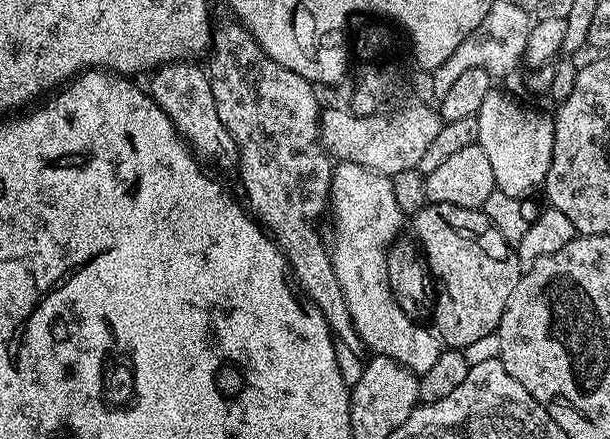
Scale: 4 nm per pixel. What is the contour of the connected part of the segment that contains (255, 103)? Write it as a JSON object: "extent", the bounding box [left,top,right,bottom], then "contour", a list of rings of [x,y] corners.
{"extent":[207,19,363,352],"contour":[[[229,19],[226,25],[218,24],[214,28],[209,59],[207,72],[211,91],[215,95],[215,107],[227,131],[237,144],[241,183],[245,187],[244,200],[252,216],[277,242],[289,264],[292,280],[299,286],[300,292],[313,302],[314,307],[323,315],[323,319],[327,319],[334,338],[342,346],[345,344],[351,352],[362,352],[363,346],[355,331],[355,323],[351,319],[351,311],[343,295],[343,287],[339,287],[339,279],[335,279],[330,246],[326,238],[325,241],[321,238],[320,217],[324,213],[326,216],[327,213],[335,162],[321,143],[319,122],[323,110],[315,99],[314,82],[303,79],[303,75],[295,75],[287,71],[287,67],[275,63],[275,59],[262,53],[259,43],[253,38],[253,33],[233,19]]]}

